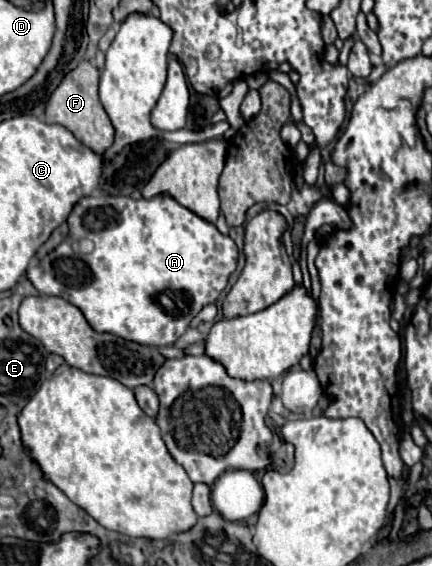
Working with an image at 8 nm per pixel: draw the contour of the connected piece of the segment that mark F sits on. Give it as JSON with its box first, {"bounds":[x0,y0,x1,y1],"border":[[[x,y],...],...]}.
{"bounds":[45,60,113,154],"border":[[[83,60],[57,86],[57,90],[49,98],[45,116],[47,116],[47,122],[49,124],[55,124],[57,122],[57,124],[65,126],[67,130],[71,130],[73,136],[77,140],[81,140],[87,148],[91,148],[95,154],[105,154],[105,150],[113,144],[113,124],[111,124],[107,112],[103,110],[103,106],[99,102],[97,86],[99,86],[99,70],[91,62]]]}

